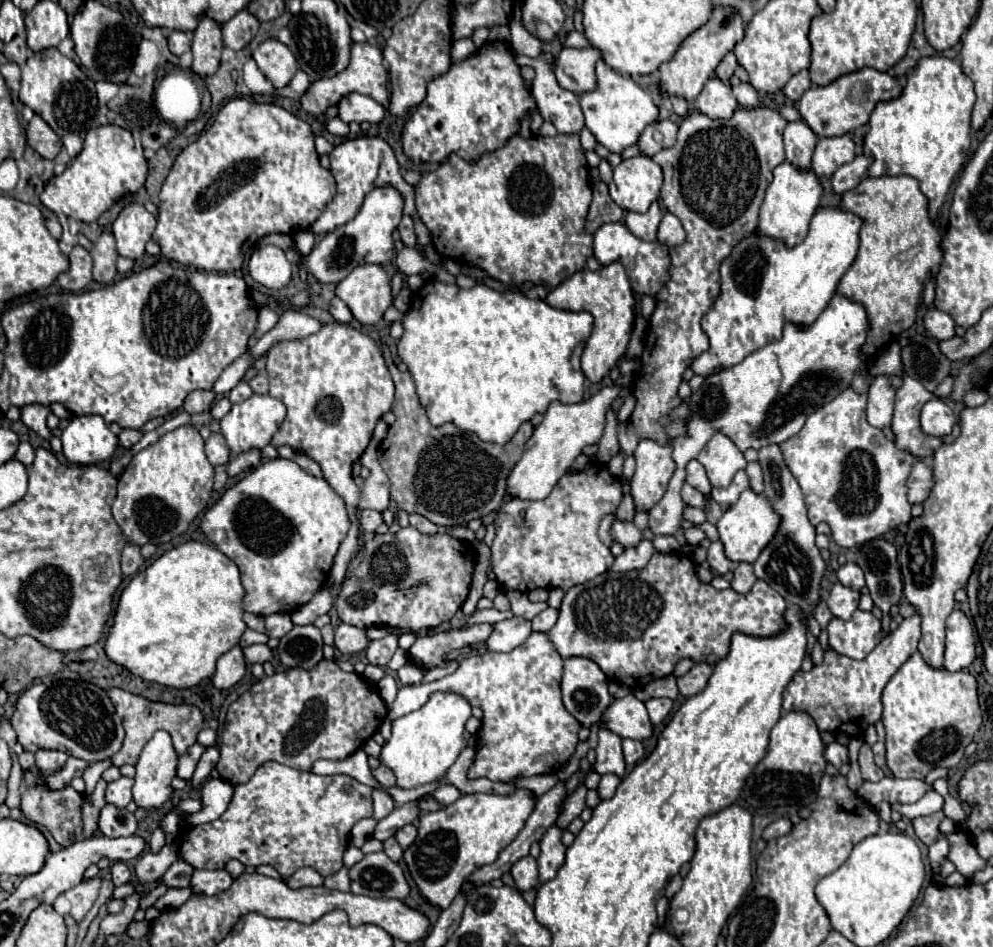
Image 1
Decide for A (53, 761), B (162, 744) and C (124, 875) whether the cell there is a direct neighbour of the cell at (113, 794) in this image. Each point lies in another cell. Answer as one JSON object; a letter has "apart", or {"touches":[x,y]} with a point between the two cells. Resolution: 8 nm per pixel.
{"A":"apart","B":{"touches":[131,789]},"C":"apart"}

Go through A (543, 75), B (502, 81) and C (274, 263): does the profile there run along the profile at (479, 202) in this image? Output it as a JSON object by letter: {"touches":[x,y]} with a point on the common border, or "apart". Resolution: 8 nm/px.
{"A":{"touches":[569,134]},"B":{"touches":[480,156]},"C":"apart"}

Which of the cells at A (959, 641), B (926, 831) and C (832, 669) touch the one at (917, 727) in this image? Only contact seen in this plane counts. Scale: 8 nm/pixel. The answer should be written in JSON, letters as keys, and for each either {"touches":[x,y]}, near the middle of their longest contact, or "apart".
{"A":{"touches":[954,671]},"B":"apart","C":{"touches":[888,681]}}

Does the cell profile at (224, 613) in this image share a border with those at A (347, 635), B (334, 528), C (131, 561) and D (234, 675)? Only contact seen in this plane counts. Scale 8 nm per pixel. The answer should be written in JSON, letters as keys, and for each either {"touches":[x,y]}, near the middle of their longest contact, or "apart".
{"A":"apart","B":{"touches":[236,567]},"C":{"touches":[140,570]},"D":{"touches":[219,657]}}

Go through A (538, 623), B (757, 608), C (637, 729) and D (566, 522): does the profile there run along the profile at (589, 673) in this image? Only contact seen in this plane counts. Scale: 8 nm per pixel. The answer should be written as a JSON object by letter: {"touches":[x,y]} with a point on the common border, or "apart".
{"A":"apart","B":{"touches":[592,661]},"C":{"touches":[604,711]},"D":"apart"}

